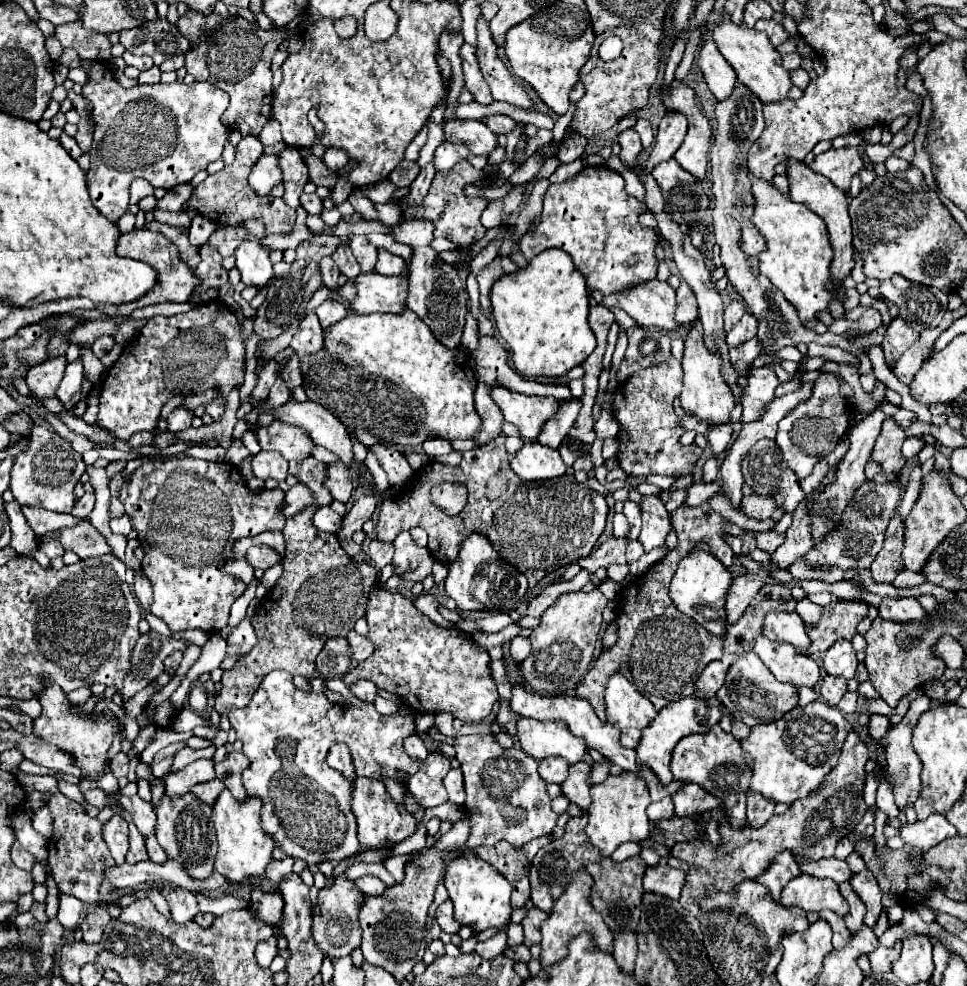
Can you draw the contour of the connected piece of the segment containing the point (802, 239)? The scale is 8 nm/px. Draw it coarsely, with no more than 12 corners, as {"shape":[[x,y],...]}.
{"shape":[[752,177],[760,271],[802,323],[826,291],[832,247],[806,205]]}

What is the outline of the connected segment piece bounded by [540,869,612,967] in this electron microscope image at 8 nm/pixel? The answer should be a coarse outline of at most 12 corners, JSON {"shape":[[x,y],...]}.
{"shape":[[580,869],[542,923],[540,965],[564,959],[566,943],[592,933],[612,951],[612,931],[590,905],[592,877]]}

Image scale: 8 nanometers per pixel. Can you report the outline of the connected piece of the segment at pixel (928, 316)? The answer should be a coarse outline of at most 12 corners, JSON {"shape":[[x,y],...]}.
{"shape":[[900,275],[880,293],[910,327],[936,327],[948,311],[946,293]]}

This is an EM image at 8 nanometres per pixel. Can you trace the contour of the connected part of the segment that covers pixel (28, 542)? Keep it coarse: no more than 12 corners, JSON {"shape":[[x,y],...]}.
{"shape":[[16,501],[4,505],[12,527],[12,547],[18,553],[38,549],[34,531]]}

